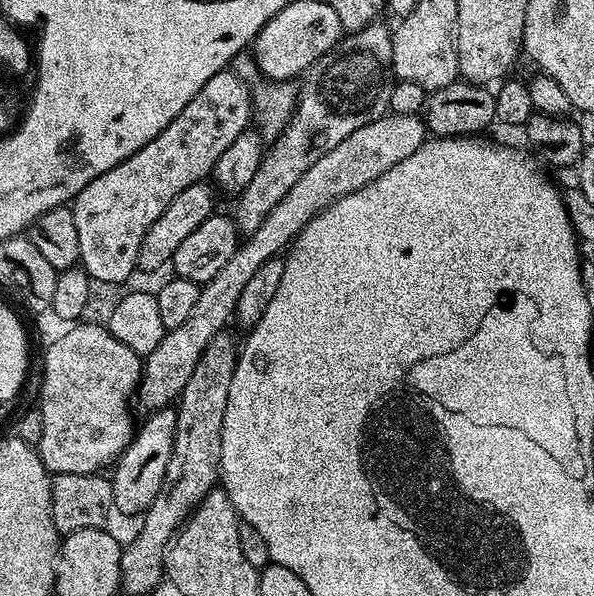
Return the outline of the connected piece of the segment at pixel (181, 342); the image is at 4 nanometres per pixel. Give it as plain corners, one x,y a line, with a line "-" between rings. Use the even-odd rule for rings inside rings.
388,111
365,123
365,127
357,127
357,131
341,139
333,151
325,151
325,155
321,155
321,159
317,159
317,163
313,163
313,167
309,167
309,171
305,171
293,187
289,187
285,199
269,211
265,223
261,223
261,227
257,227
257,231
240,244
233,259
229,259
229,263
225,263
213,279
202,282
197,303
185,318
185,323
181,323
181,327
168,329
155,350
146,354
143,375
139,378
138,402
140,400
149,411
178,402
185,383
189,383
189,375
193,375
197,367
197,359
201,359
213,335
224,332
227,324
232,324
237,299
241,299
241,291
245,283
249,283
253,271
257,271
257,267
261,267
261,263
270,257
280,256
322,209
328,209
337,199
353,191
361,191
361,187
373,183
373,179
381,179
381,175
397,167
401,159
409,159
409,155
413,155
413,151
417,151
417,147
421,147
428,137
426,120
420,114
397,115

